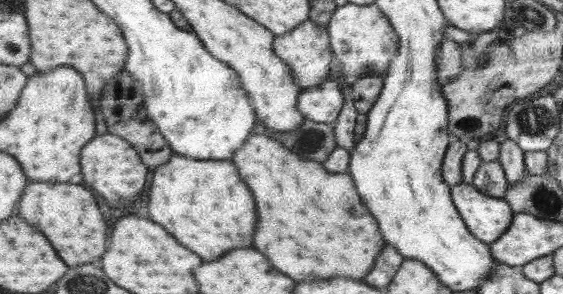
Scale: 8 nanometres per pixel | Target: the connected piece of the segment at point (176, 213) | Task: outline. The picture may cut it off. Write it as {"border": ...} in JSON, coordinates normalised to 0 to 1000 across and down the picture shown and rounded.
{"border":[[[311,524],[306,548],[279,571],[274,588],[265,667],[265,721],[270,741],[288,769],[298,769],[327,837],[348,850],[366,884],[387,884],[394,864],[407,861],[412,844],[440,844],[448,837],[448,796],[455,769],[455,707],[444,639],[425,592],[425,575],[405,541],[403,548],[364,548],[353,537]]]}

